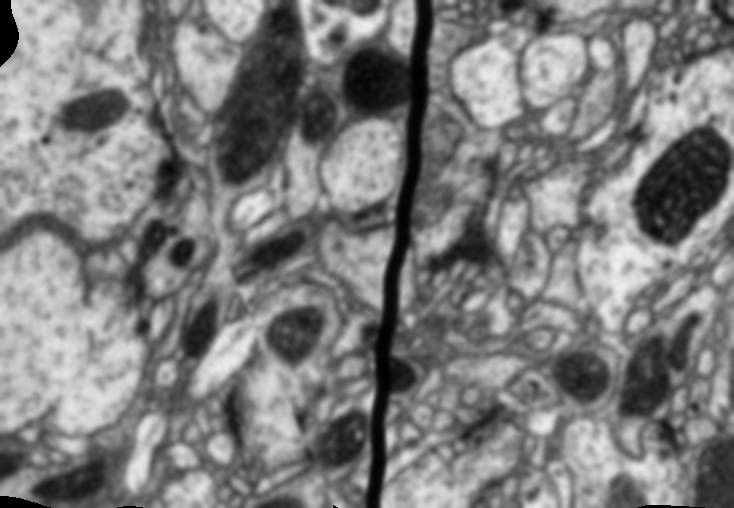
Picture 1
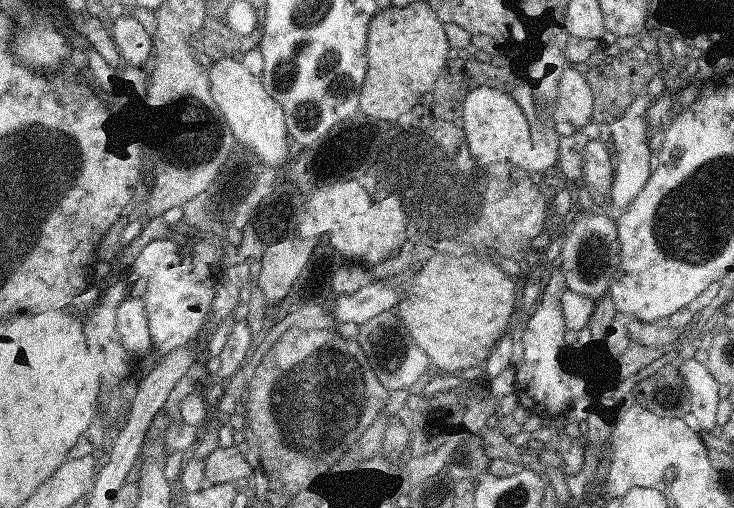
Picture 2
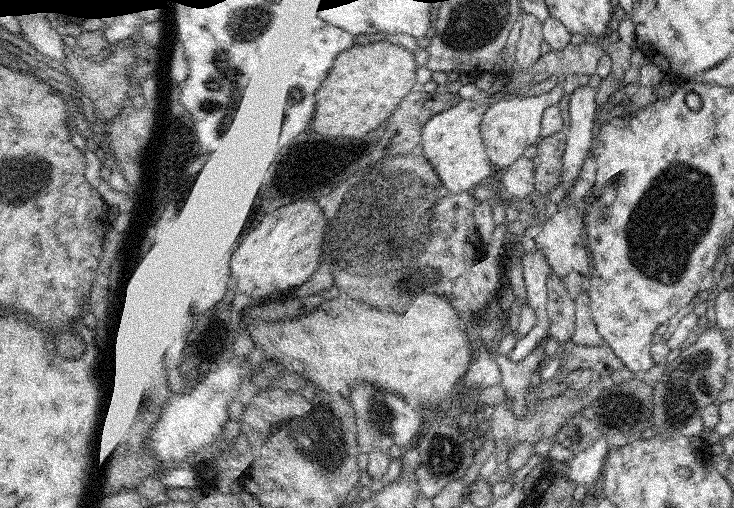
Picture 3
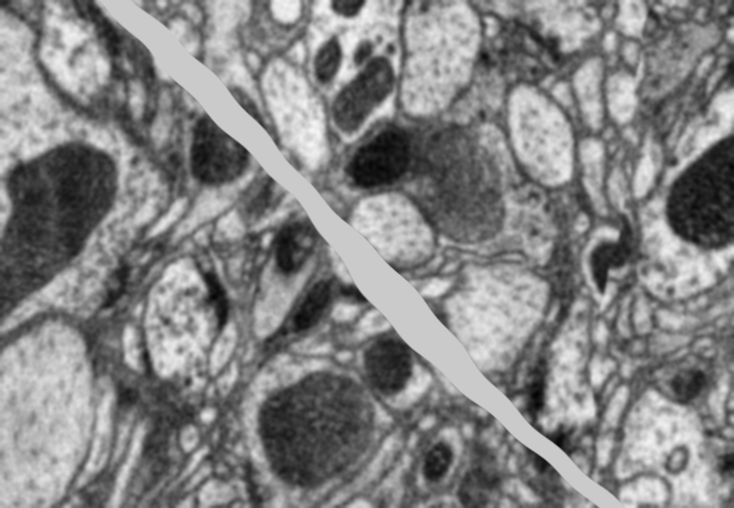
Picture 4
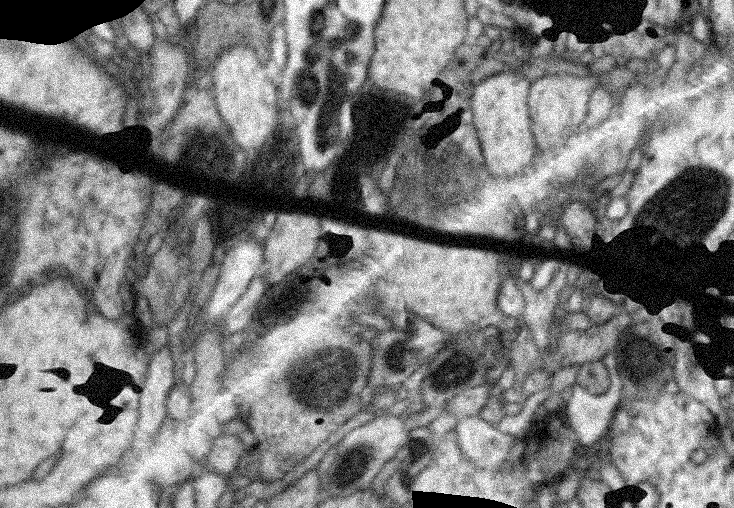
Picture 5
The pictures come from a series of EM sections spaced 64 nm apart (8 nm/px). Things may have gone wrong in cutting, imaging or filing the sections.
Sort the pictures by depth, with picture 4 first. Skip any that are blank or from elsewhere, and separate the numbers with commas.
4, 2, 5, 3, 1

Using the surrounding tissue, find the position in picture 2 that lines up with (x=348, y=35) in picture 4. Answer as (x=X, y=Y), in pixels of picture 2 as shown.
(x=307, y=49)

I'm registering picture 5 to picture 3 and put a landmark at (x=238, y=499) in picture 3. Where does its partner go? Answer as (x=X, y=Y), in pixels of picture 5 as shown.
(x=244, y=436)

